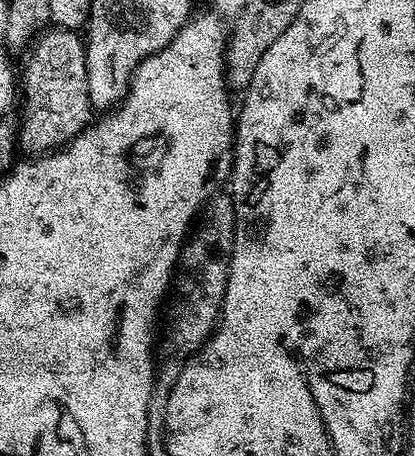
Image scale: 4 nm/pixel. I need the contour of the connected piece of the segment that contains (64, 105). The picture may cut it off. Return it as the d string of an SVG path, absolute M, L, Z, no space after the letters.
M51 28L33 42L20 74L24 105L19 118L17 140L28 155L42 155L68 144L92 117L89 103L89 73L85 65L85 42L75 30Z

